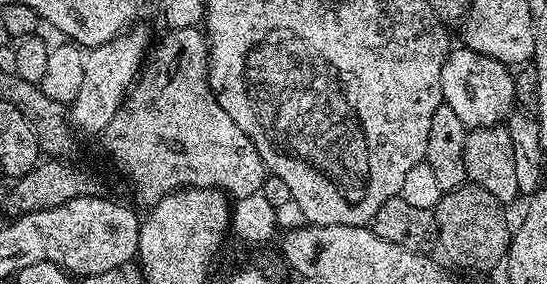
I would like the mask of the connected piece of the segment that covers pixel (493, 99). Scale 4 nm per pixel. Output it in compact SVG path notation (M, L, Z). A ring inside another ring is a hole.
M465 47L451 48L444 71L440 71L442 100L456 111L460 123L464 123L467 130L497 126L515 108L514 77L510 73L513 72L507 66L488 55Z

